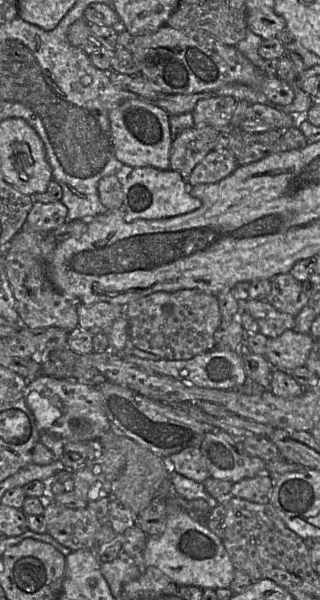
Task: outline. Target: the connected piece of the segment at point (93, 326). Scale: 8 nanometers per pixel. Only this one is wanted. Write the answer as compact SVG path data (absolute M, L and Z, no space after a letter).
M97 302L91 305L78 304L78 326L90 332L108 334L112 324L124 315L124 306L110 302Z

